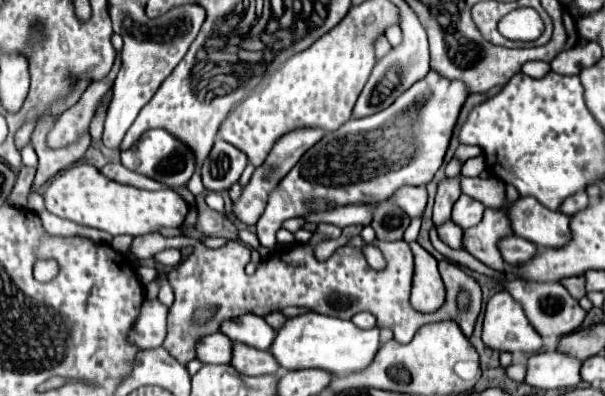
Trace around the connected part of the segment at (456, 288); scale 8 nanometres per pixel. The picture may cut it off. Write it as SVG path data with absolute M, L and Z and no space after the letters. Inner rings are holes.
M313 233L311 241L305 245L295 245L285 251L273 251L269 257L261 259L257 263L257 271L253 277L245 275L245 265L251 261L249 249L241 245L239 241L229 241L227 245L219 249L209 249L203 243L195 243L193 253L179 263L179 267L171 269L167 279L173 287L175 301L167 315L167 337L163 341L163 347L183 365L195 359L195 347L197 341L205 335L217 333L221 329L223 321L239 319L245 313L253 313L259 317L265 317L273 311L281 311L289 305L297 307L309 307L317 313L339 317L339 319L351 319L359 311L369 311L377 317L377 327L391 327L395 333L395 341L409 343L419 327L453 319L459 323L465 337L471 337L473 325L481 311L481 285L467 273L463 273L455 263L443 259L439 263L439 273L445 283L445 303L435 313L419 313L411 307L411 279L413 279L413 257L411 249L405 241L373 241L371 245L379 247L387 259L385 271L373 271L363 255L363 247L369 245L361 237L353 237L347 241L347 245L339 247L327 261L319 263L313 255L313 247L321 241L327 241L325 235ZM465 289L471 293L471 305L467 311L459 311L455 297L457 293ZM203 305L217 305L219 311L215 313L215 319L211 319L205 325L195 325L191 321L197 307Z

